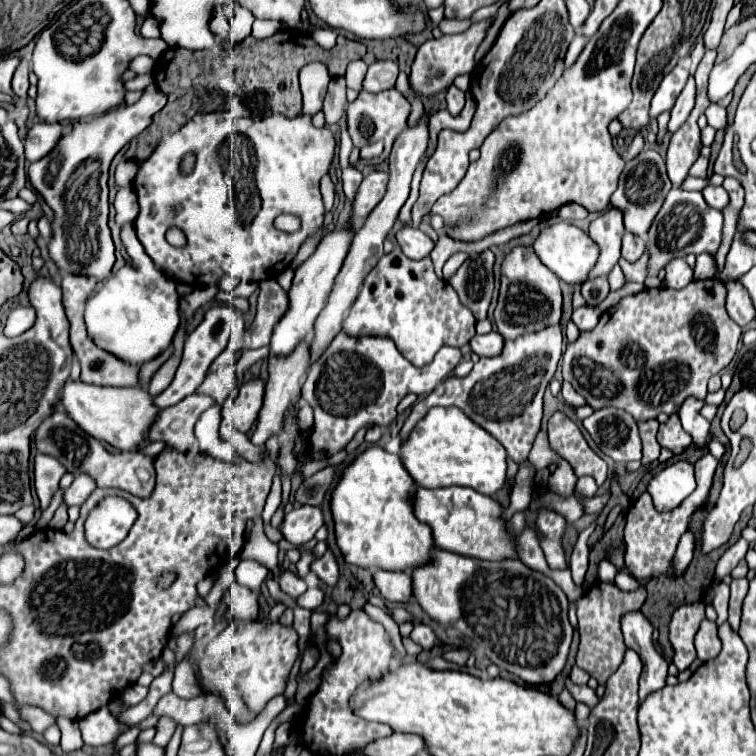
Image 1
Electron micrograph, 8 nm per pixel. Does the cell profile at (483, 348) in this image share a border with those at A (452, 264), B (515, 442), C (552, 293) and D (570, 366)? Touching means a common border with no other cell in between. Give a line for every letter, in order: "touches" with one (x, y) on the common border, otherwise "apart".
A: apart
B: touches (496, 354)
C: touches (499, 334)
D: apart

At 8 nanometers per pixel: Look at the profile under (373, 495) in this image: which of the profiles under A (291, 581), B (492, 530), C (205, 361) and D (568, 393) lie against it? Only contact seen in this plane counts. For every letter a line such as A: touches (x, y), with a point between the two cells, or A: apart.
A: apart
B: touches (420, 520)
C: apart
D: apart

